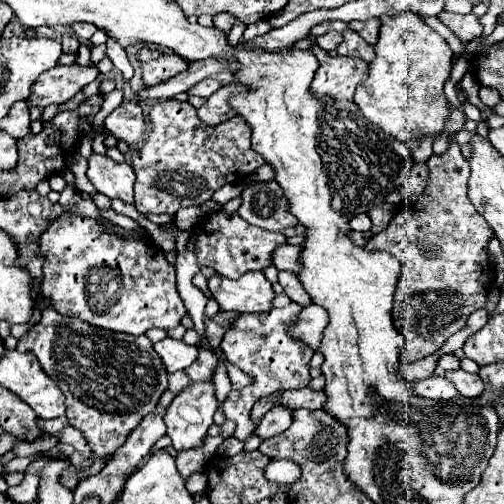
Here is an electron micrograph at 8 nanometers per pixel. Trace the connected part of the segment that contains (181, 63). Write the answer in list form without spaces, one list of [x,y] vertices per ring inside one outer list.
[[[163,55],[163,57],[155,59],[155,61],[141,63],[143,81],[145,81],[147,87],[163,83],[165,79],[171,79],[173,75],[179,75],[187,67],[189,67],[189,63],[185,59],[181,59],[179,55]]]

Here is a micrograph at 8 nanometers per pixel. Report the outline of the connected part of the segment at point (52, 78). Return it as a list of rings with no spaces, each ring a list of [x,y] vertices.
[[[57,65],[39,75],[33,83],[33,93],[29,101],[39,107],[47,107],[51,103],[65,103],[69,101],[79,89],[95,81],[99,69],[95,65]]]

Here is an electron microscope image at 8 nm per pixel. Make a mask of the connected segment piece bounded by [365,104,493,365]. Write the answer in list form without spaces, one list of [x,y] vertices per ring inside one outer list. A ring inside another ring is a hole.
[[[451,104],[449,108],[451,115],[444,129],[450,135],[449,149],[441,155],[431,155],[427,161],[429,181],[425,191],[415,199],[409,211],[397,213],[387,229],[373,235],[365,245],[369,251],[387,251],[401,263],[393,323],[407,345],[399,355],[399,365],[413,363],[441,349],[447,337],[463,329],[467,317],[483,307],[491,289],[493,269],[489,265],[487,245],[493,237],[493,229],[477,213],[467,195],[469,163],[453,137],[462,129],[466,116]]]

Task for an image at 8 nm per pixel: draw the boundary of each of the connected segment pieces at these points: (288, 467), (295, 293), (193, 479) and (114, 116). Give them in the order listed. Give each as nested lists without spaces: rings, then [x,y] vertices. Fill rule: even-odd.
[[[273,459],[269,465],[267,465],[267,479],[269,481],[275,481],[275,483],[293,483],[297,481],[299,477],[299,469],[295,467],[293,461],[287,461],[287,459]]]
[[[279,271],[279,283],[283,285],[283,291],[291,297],[291,301],[307,307],[311,303],[309,299],[309,293],[303,291],[305,287],[299,283],[299,277],[297,273],[291,273],[291,271]]]
[[[202,471],[191,475],[185,483],[186,489],[193,495],[202,493],[207,489],[207,475],[200,473],[202,473]]]
[[[123,101],[107,119],[105,127],[121,141],[127,145],[135,145],[143,139],[145,133],[145,119],[143,119],[143,109],[139,103],[129,103]]]

